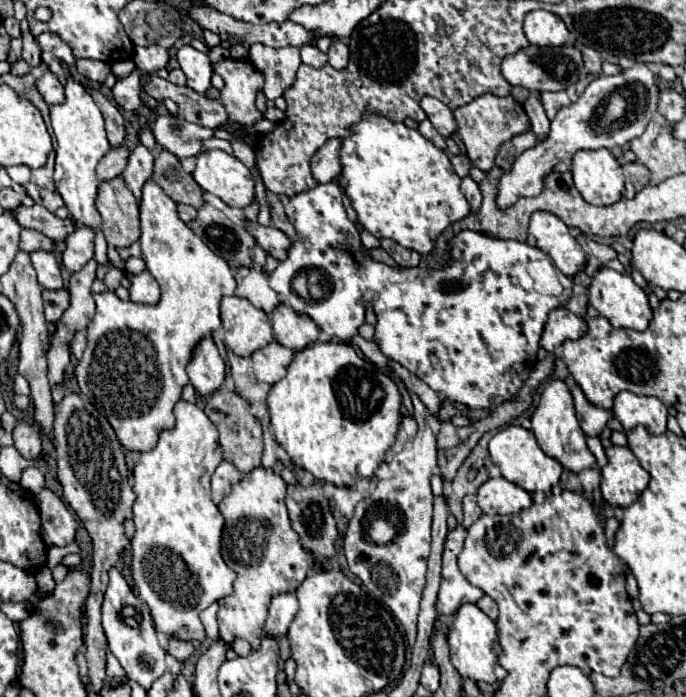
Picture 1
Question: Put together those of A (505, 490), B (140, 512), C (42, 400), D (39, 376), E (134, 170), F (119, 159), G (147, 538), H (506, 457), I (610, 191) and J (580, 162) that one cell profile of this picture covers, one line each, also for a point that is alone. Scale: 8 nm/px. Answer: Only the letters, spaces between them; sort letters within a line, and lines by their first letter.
A
B G
C D
E
F
H
I J

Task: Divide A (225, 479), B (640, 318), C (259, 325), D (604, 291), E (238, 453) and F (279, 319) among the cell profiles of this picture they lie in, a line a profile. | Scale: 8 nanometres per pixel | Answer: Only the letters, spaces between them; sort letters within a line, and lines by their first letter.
A
B D
C
E
F

